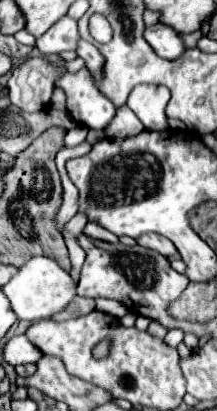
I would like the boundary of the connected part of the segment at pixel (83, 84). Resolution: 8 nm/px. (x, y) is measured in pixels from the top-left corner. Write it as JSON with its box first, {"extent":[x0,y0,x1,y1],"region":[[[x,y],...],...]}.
{"extent":[56,68,116,130],"region":[[[86,68],[76,74],[64,74],[56,84],[68,92],[68,112],[78,124],[98,130],[106,128],[114,118],[116,106],[94,86]]]}

